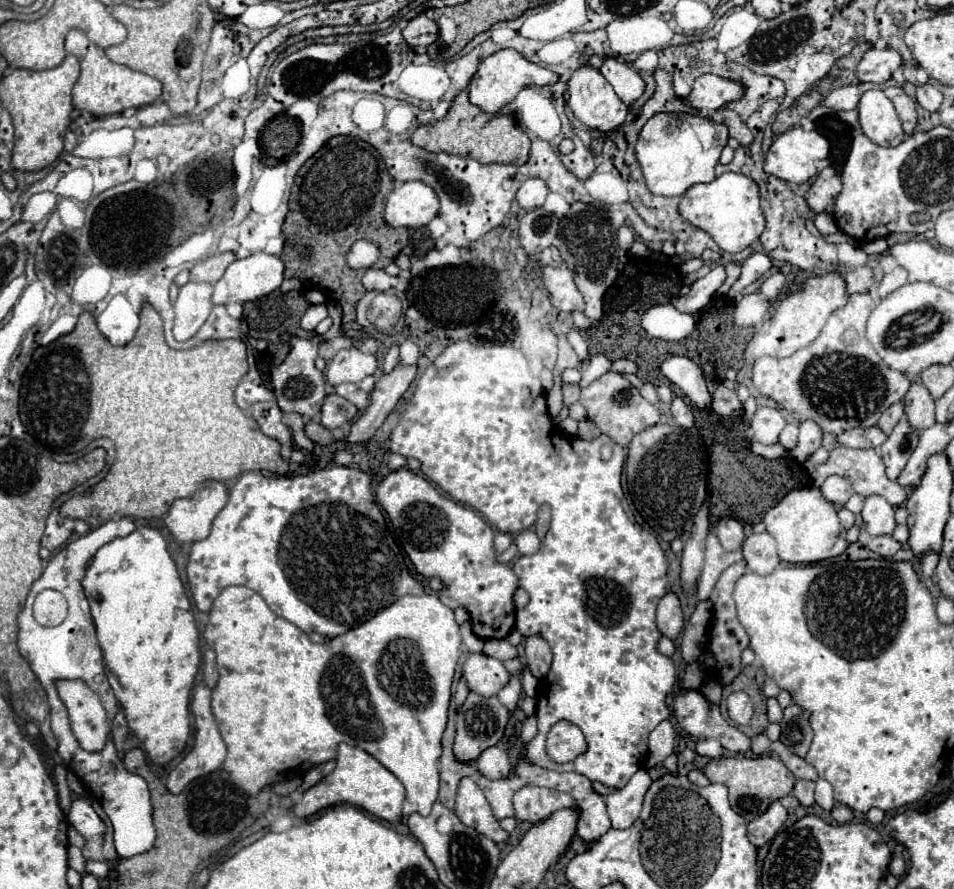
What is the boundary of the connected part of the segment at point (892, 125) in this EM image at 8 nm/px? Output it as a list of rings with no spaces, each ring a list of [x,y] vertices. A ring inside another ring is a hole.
[[[867,90],[859,100],[863,134],[879,146],[899,146],[905,138],[893,102],[881,90]]]

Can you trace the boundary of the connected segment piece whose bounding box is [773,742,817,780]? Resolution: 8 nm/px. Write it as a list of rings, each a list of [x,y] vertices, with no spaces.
[[[773,742],[773,750],[777,750],[777,756],[783,760],[783,764],[793,772],[795,778],[801,780],[817,780],[817,772],[815,768],[811,768],[811,764],[807,764],[803,758],[791,754],[787,750],[787,746],[783,746],[781,742]]]

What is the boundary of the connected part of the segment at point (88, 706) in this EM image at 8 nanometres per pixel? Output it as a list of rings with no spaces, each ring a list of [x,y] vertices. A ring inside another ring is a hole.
[[[57,680],[55,686],[59,698],[67,706],[71,730],[81,748],[89,752],[103,750],[109,736],[109,722],[99,696],[91,692],[83,680]],[[67,690],[71,690],[69,696]]]

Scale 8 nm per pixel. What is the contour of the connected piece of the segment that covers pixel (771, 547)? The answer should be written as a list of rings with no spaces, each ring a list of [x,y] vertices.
[[[767,532],[751,534],[743,542],[743,556],[747,562],[747,570],[761,576],[771,574],[781,562],[777,556],[777,544]]]

